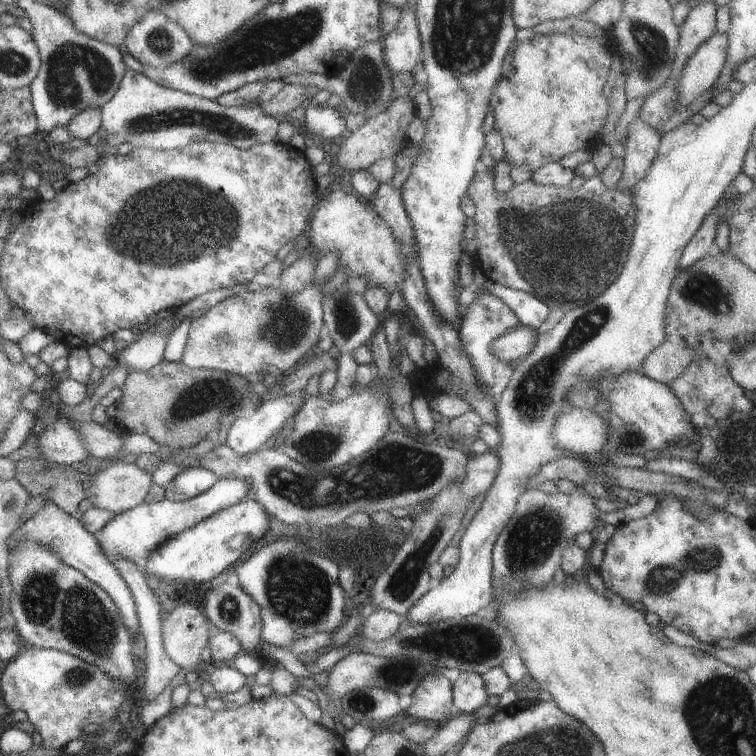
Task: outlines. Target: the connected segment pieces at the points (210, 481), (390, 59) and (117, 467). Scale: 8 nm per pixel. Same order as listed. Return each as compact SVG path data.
M189 468L185 472L181 472L179 476L175 476L163 490L165 490L165 500L171 502L187 502L195 496L201 496L203 492L207 492L215 482L217 482L217 474L205 468Z
M407 10L403 18L399 18L397 26L391 30L391 34L383 36L381 42L385 64L391 70L391 74L407 74L419 62L423 62L419 24L415 22L411 10Z
M119 460L97 470L97 474L87 480L85 494L93 506L123 514L139 506L151 486L153 482L149 470L139 468L135 462L131 464L129 460Z

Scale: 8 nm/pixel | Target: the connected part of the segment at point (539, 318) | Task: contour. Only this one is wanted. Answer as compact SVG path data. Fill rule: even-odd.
M477 280L477 284L489 288L491 296L499 298L501 304L507 304L507 308L517 316L519 326L527 326L531 330L537 330L551 312L551 308L545 302L537 300L535 296L531 296L523 290L511 290L511 288L493 284L493 282L489 284L485 280Z

